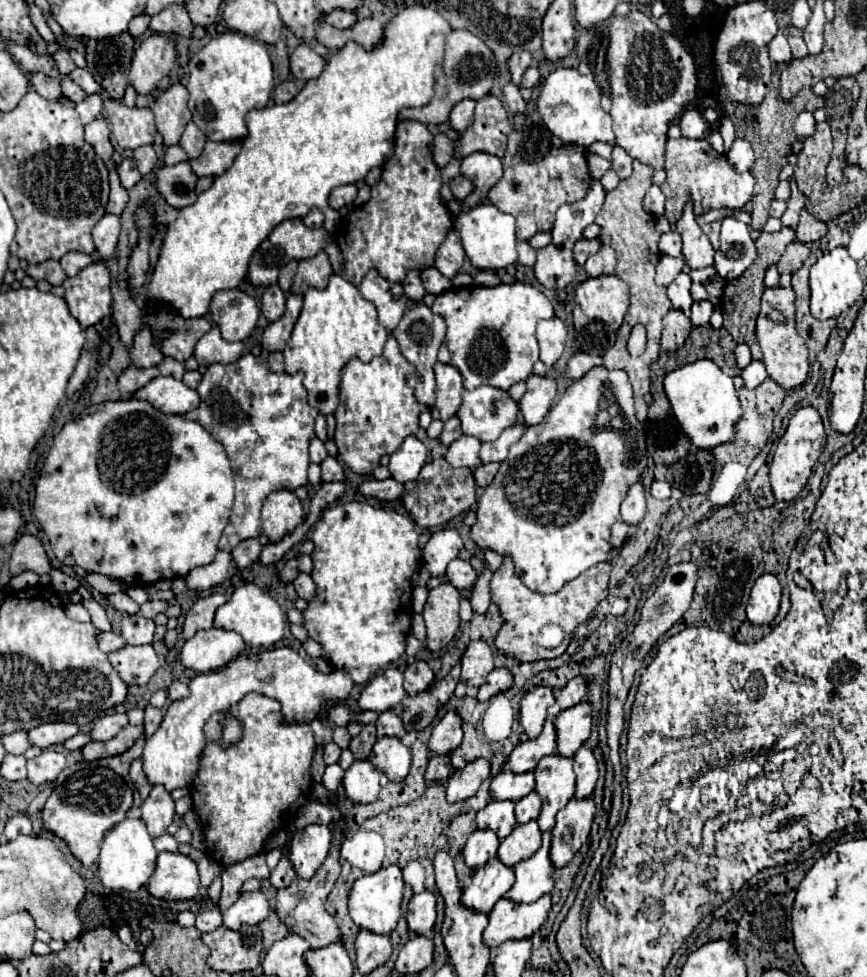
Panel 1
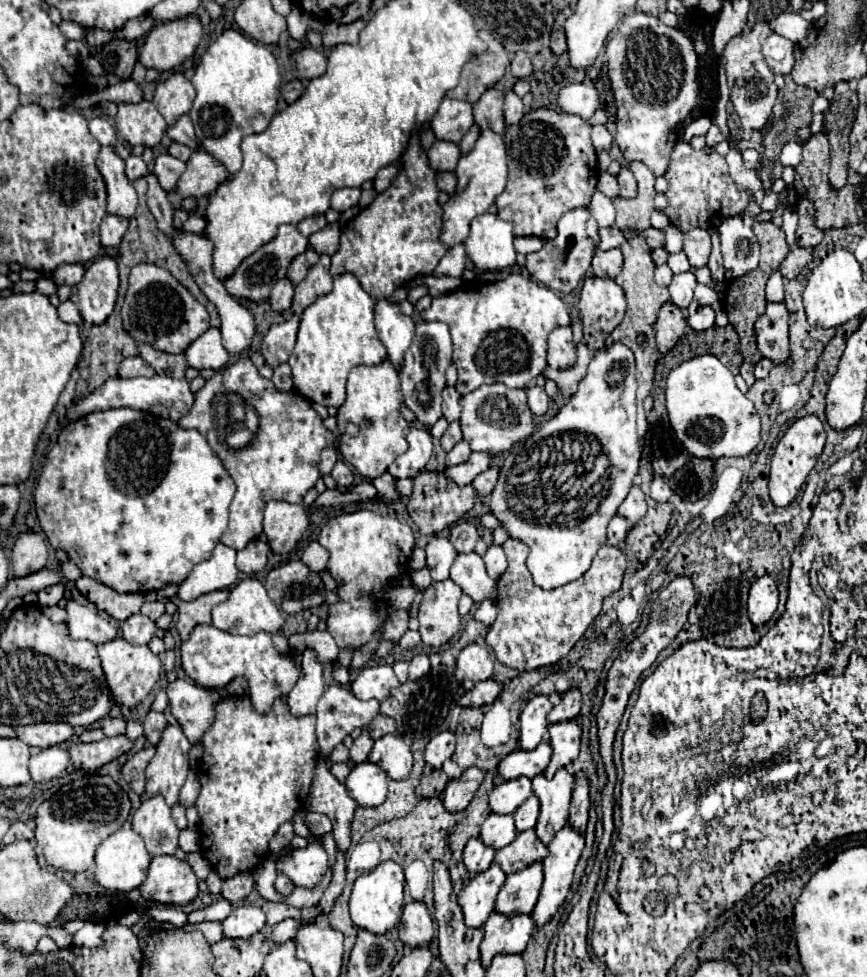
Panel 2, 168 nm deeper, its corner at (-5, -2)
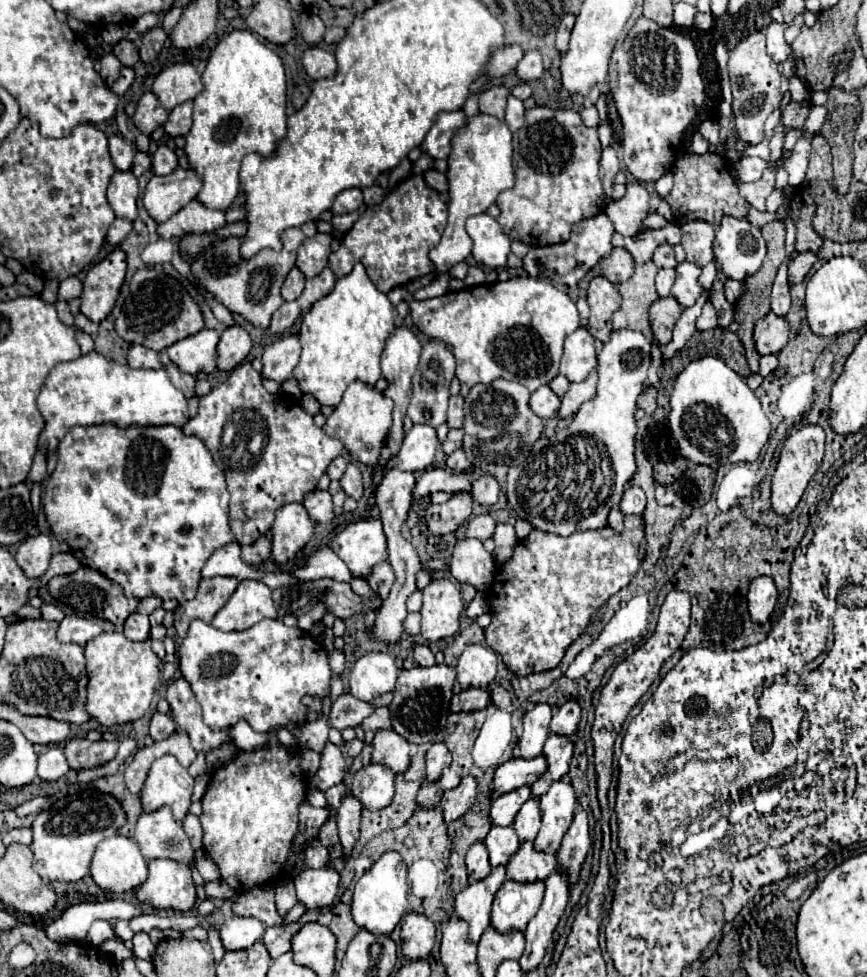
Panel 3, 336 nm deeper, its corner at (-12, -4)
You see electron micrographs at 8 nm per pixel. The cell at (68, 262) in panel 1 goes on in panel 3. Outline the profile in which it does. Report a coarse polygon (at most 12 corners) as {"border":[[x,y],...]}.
{"border":[[71,276],[61,282],[57,300],[81,296],[81,280]]}

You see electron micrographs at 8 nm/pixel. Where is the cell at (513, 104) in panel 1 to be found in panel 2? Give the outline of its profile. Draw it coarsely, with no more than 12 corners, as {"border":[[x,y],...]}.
{"border":[[508,92],[504,100],[506,124],[524,116],[522,98]]}

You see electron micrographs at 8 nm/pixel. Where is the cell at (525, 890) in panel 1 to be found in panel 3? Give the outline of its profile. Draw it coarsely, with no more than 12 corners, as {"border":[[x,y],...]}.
{"border":[[505,880],[491,926],[523,932],[543,900],[543,882]]}

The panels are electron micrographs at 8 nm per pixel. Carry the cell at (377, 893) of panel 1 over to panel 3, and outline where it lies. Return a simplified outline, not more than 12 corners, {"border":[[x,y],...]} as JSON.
{"border":[[385,852],[355,884],[353,920],[391,934],[407,902],[407,864]]}

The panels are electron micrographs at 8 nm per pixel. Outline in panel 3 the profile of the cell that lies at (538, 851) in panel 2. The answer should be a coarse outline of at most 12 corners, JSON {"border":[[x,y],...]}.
{"border":[[523,842],[507,864],[515,882],[545,880],[555,856]]}

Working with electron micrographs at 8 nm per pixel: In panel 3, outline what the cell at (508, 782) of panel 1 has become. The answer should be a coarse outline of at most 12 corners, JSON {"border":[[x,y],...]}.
{"border":[[529,786],[497,796],[491,822],[511,826],[519,808],[531,798]]}

